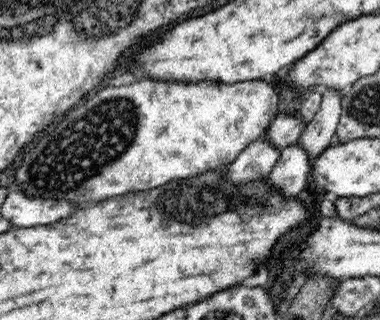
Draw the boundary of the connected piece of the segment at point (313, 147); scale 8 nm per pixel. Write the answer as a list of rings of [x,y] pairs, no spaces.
[[[326,87],[322,93],[319,112],[314,116],[314,120],[304,128],[302,136],[294,142],[306,149],[308,159],[312,163],[325,148],[330,146],[330,138],[334,136],[341,118],[340,100],[342,100],[343,92]]]

